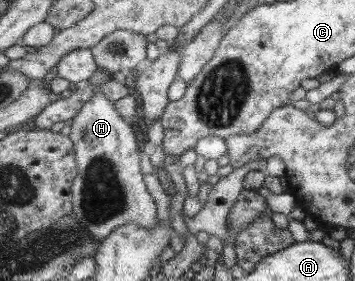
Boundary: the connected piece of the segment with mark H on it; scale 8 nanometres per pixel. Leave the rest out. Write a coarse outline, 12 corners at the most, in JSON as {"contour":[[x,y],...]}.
{"contour":[[99,90],[74,116],[73,213],[94,241],[156,226],[130,121]]}

